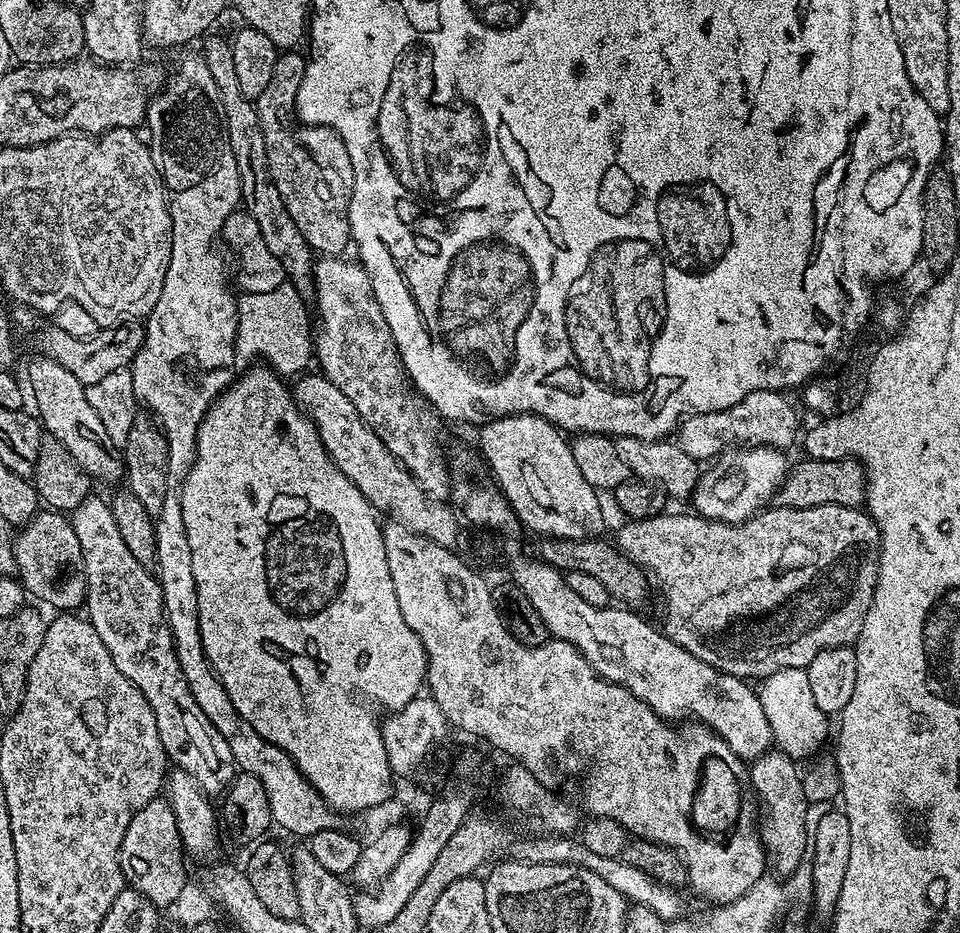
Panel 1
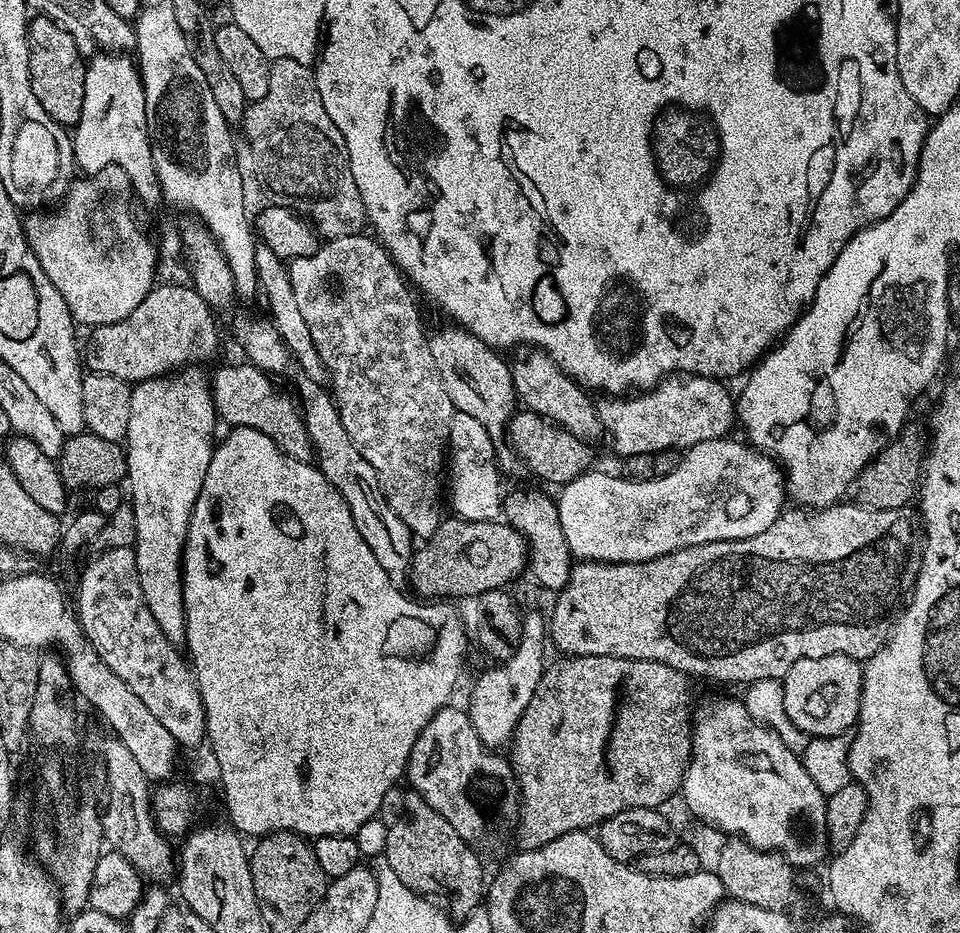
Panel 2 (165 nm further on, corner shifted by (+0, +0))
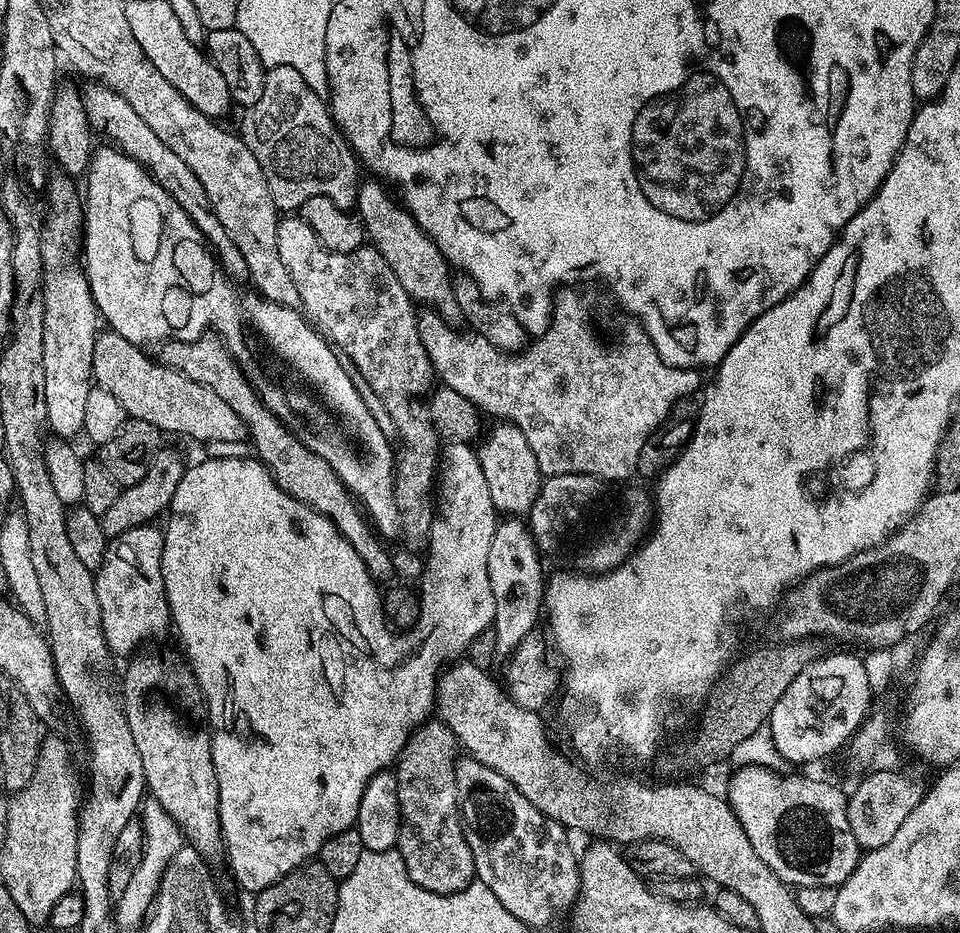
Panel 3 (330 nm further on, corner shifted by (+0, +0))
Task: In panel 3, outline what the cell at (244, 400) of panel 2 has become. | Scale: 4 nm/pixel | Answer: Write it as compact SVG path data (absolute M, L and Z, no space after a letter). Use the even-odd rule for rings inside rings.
M104 330L94 342L92 379L118 402L131 419L150 422L161 433L177 432L192 440L204 440L205 445L214 442L238 442L248 435L248 428L238 418L230 405L218 398L214 390L194 382L189 376L169 368L163 362L151 360L143 347L131 344L117 332Z

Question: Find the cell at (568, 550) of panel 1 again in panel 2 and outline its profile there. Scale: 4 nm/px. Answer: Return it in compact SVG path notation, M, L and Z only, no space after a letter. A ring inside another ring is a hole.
M452 514L441 519L438 530L430 534L412 554L407 583L420 596L469 596L475 598L486 590L507 589L511 580L528 568L528 541L523 532L503 519L461 520Z

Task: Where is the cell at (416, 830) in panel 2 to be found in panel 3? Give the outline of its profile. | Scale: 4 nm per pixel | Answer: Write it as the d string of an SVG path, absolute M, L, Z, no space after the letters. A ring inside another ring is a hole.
M429 718L410 734L394 765L394 773L397 778L395 803L400 812L398 850L402 854L404 869L409 878L418 886L422 886L422 890L430 890L434 894L461 892L466 885L472 883L476 875L474 854L470 854L470 846L464 837L465 827L460 818L460 808L456 804L458 802L457 759L456 735L444 725L443 720Z

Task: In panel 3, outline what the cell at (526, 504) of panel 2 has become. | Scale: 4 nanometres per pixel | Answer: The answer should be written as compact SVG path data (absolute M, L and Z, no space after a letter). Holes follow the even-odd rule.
M507 422L493 424L496 425L490 430L488 428L486 432L488 440L481 439L478 444L482 474L486 474L486 486L490 490L490 498L497 513L511 514L520 518L532 511L534 498L538 498L538 490L542 483L538 458L534 458L534 450L530 450L526 434L522 434L522 430L518 430L516 424Z

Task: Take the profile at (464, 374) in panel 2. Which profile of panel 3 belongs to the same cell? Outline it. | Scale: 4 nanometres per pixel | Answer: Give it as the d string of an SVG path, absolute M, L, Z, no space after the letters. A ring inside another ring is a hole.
M365 179L361 183L355 206L355 211L364 224L365 233L370 237L371 247L377 248L382 258L386 258L386 266L394 270L394 278L402 282L402 290L406 290L406 294L412 297L417 305L427 305L429 309L439 312L445 320L455 321L455 316L459 317L461 311L454 298L452 289L454 278L452 274L448 274L450 271L448 259L444 257L442 250L438 250L436 242L422 230L422 226L403 203L397 197L395 200L379 179L371 179Z

